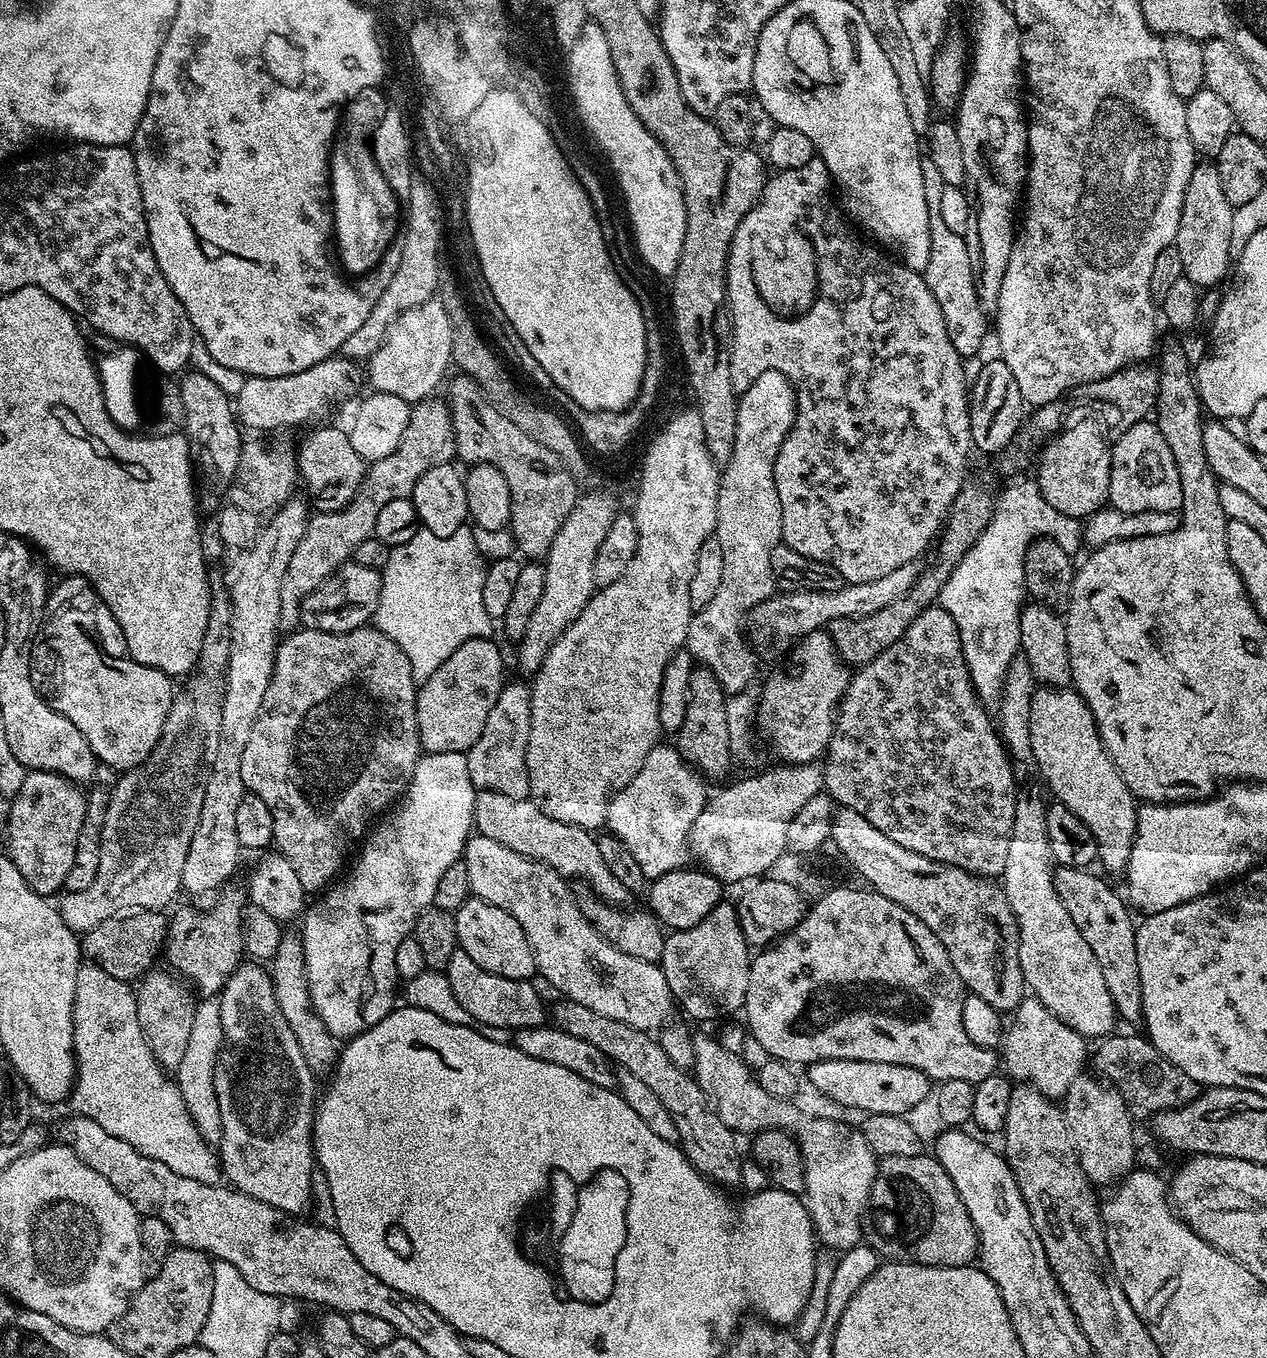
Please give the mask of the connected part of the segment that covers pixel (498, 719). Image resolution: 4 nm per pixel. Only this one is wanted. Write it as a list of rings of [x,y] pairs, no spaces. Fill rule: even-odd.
[[[505,683],[504,688],[498,694],[498,702],[494,702],[494,710],[490,710],[490,715],[486,717],[486,726],[482,729],[478,742],[474,742],[474,746],[469,748],[466,753],[470,778],[472,779],[472,785],[476,789],[485,792],[497,792],[503,796],[513,798],[524,798],[529,795],[530,782],[528,781],[528,771],[526,770],[526,742],[530,732],[531,701],[532,694],[527,683]]]

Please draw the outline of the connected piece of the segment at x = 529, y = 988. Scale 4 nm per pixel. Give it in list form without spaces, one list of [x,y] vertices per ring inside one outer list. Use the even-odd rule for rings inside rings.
[[[459,950],[450,954],[446,975],[450,990],[458,1000],[459,1006],[466,1010],[472,1022],[485,1029],[538,1028],[545,1023],[546,1004],[544,1008],[544,1000],[532,980],[515,980],[490,974],[490,970],[482,970],[482,966],[478,966],[478,962],[470,958],[470,954]]]

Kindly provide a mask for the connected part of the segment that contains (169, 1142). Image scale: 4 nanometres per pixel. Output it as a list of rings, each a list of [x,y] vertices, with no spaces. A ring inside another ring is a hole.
[[[85,963],[76,975],[72,1025],[72,1048],[76,1052],[76,1082],[70,1097],[70,1104],[76,1107],[73,1109],[79,1115],[98,1122],[102,1130],[110,1130],[114,1138],[130,1142],[134,1150],[162,1162],[162,1166],[170,1166],[174,1174],[182,1178],[194,1178],[194,1182],[221,1183],[222,1169],[217,1153],[208,1149],[211,1148],[209,1141],[205,1140],[189,1114],[180,1093],[180,1085],[161,1068],[144,1038],[144,1031],[138,1026],[135,991],[125,981],[106,974],[106,970],[97,964]]]

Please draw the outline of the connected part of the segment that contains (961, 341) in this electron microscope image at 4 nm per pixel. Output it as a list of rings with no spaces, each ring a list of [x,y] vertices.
[[[939,222],[933,223],[930,234],[930,258],[926,262],[922,275],[926,286],[930,286],[930,294],[934,294],[938,306],[942,306],[942,318],[946,322],[946,334],[950,334],[950,342],[954,342],[954,350],[958,350],[958,354],[962,358],[978,355],[984,348],[984,339],[987,336],[989,339],[990,336],[990,316],[989,313],[988,316],[984,313],[986,305],[980,300],[980,294],[976,289],[976,269],[972,267],[967,239],[954,234],[954,230],[950,230],[950,226]]]

